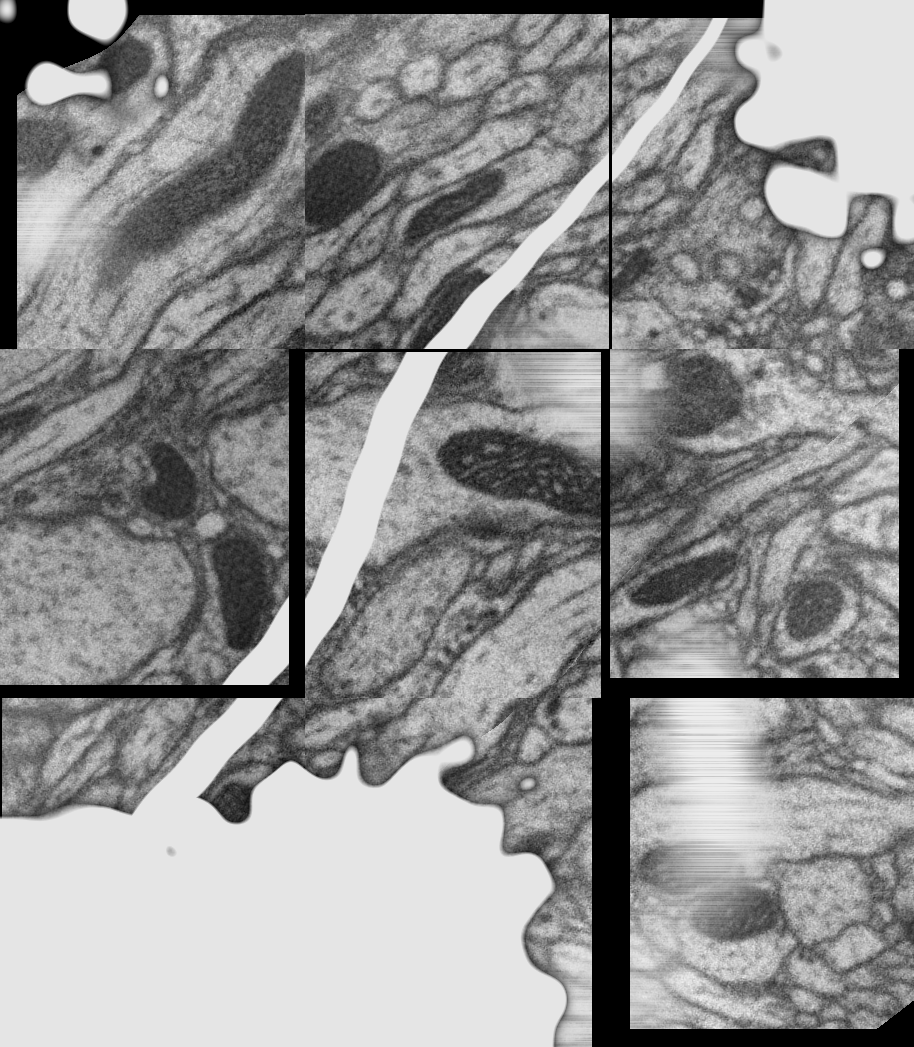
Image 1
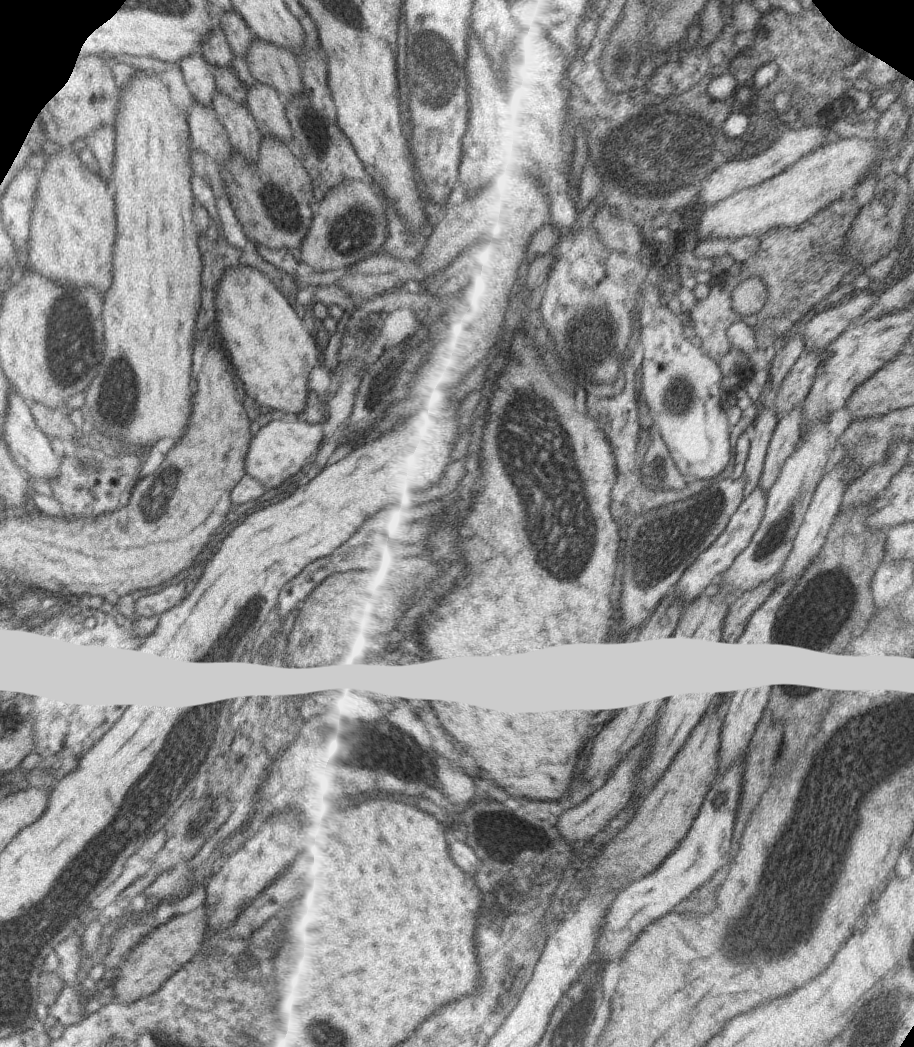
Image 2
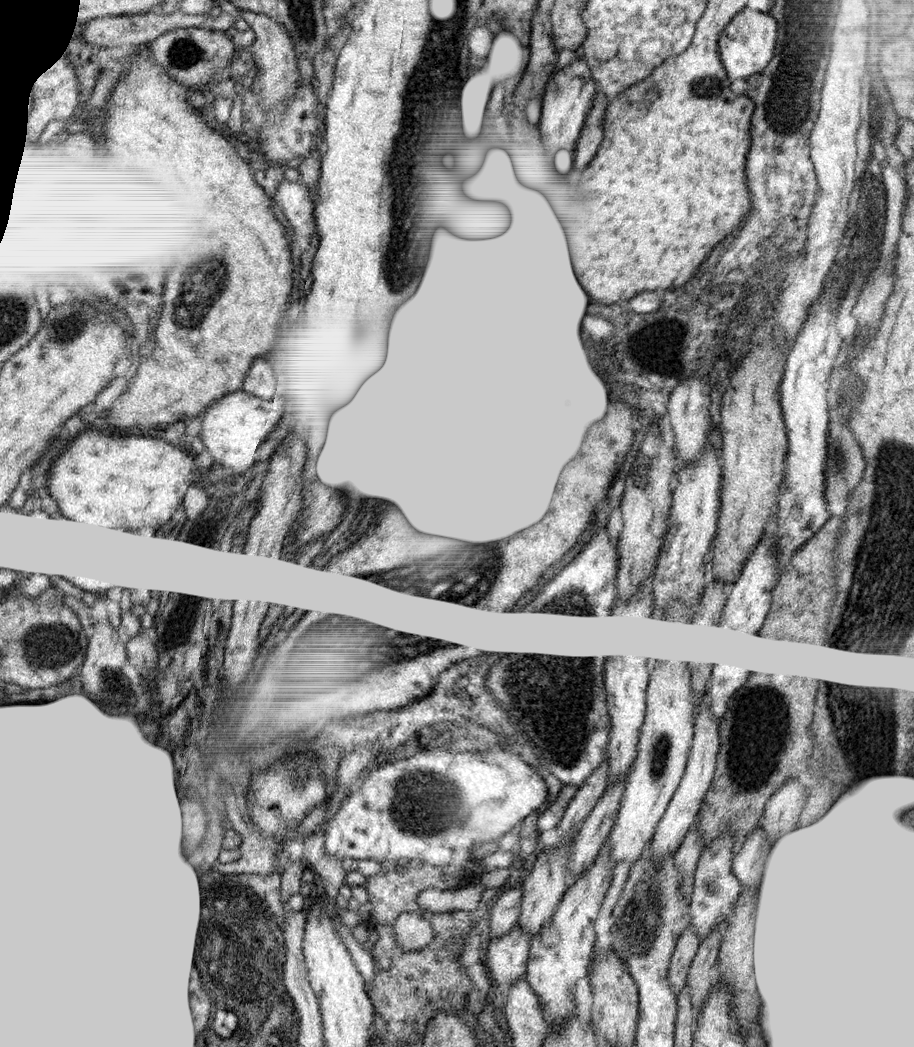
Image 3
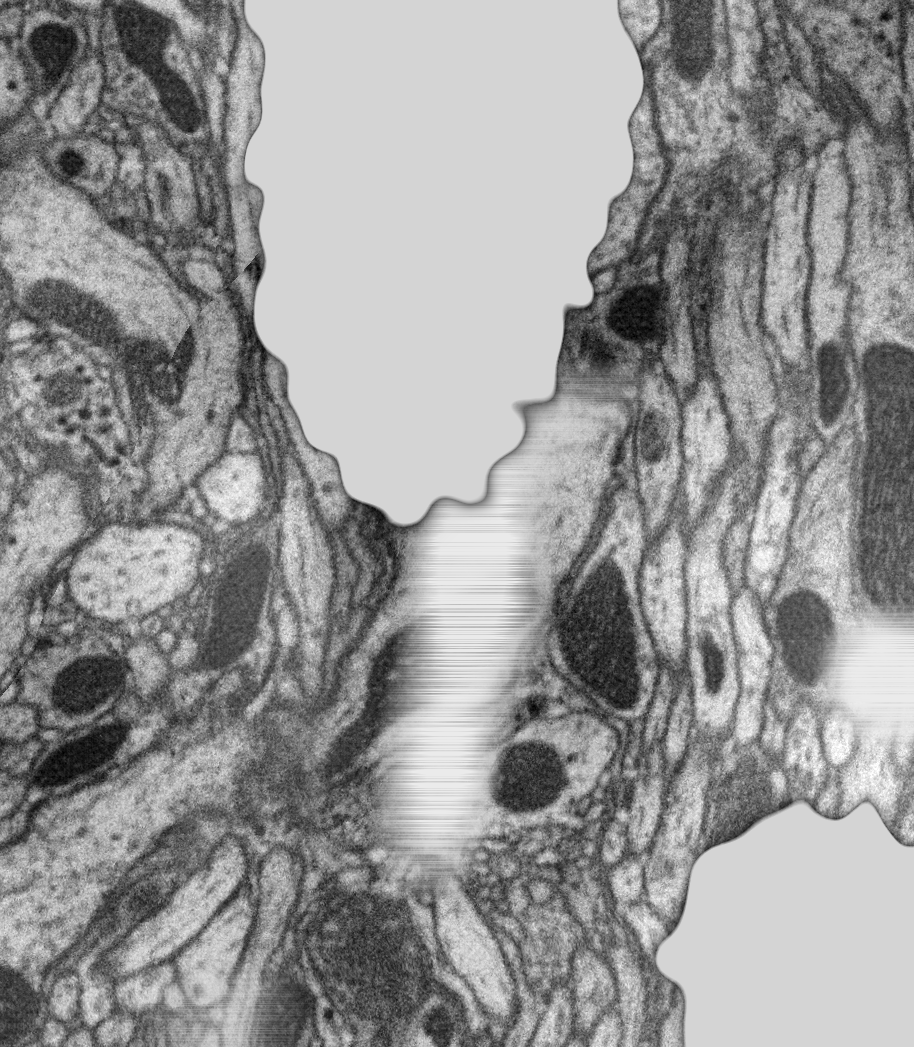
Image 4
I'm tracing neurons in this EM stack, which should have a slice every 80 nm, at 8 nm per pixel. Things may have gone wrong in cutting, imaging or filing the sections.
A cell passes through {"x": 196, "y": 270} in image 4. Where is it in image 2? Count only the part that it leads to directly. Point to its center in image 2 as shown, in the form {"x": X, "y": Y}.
{"x": 152, "y": 605}

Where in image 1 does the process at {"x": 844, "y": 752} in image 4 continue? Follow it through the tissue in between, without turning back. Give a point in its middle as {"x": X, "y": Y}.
{"x": 420, "y": 77}

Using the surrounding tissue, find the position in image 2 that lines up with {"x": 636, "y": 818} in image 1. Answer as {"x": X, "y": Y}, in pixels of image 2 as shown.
{"x": 164, "y": 444}

